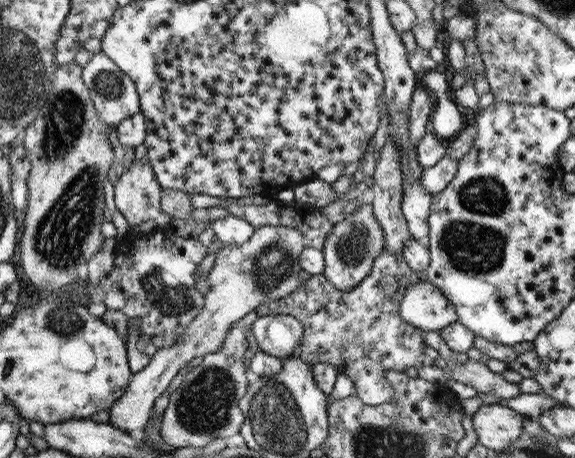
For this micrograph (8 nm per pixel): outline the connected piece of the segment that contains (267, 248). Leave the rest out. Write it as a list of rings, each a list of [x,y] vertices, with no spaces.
[[[274,224],[254,229],[250,238],[244,244],[224,245],[221,249],[218,249],[218,253],[214,254],[215,261],[210,271],[205,274],[208,278],[206,283],[209,290],[203,296],[204,303],[199,310],[199,314],[187,324],[184,332],[177,336],[172,346],[158,347],[148,364],[142,370],[130,376],[124,394],[118,400],[115,400],[112,406],[109,406],[108,423],[128,434],[132,430],[144,430],[145,425],[149,422],[155,400],[165,391],[180,367],[183,367],[188,361],[198,358],[198,356],[203,357],[205,354],[217,351],[230,326],[247,312],[256,311],[259,304],[266,301],[274,302],[275,299],[291,295],[296,290],[298,272],[301,271],[297,258],[304,245],[303,234],[300,234],[298,230]]]

